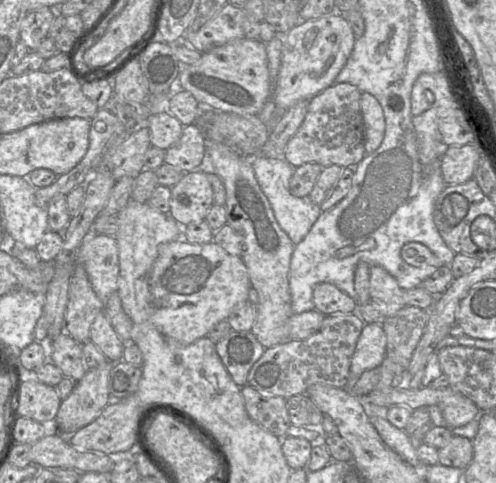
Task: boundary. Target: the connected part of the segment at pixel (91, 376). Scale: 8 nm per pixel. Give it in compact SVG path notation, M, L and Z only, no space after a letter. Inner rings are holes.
M107 360L99 367L88 369L69 396L61 401L53 422L61 435L70 436L88 425L111 402L108 381L113 363L116 362Z

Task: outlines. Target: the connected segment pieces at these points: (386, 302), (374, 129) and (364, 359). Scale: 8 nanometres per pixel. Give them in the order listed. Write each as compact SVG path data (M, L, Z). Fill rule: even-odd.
M371 265L370 297L377 304L385 318L393 316L406 306L402 289L397 280L383 267Z
M362 92L360 107L364 120L365 152L371 154L379 148L384 139L384 112L379 101L368 92Z
M365 323L350 365L351 382L364 371L380 367L386 357L387 336L379 323Z

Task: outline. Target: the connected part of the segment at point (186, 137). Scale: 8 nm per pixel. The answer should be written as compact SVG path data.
M195 123L183 126L179 141L166 150L164 163L189 172L198 168L206 156L206 137Z

